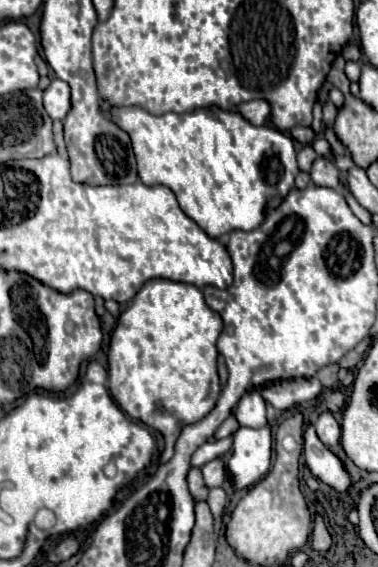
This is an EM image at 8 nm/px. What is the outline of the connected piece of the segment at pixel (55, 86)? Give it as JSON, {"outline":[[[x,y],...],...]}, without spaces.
{"outline":[[[55,78],[43,92],[43,106],[53,120],[63,120],[71,108],[67,82]]]}

